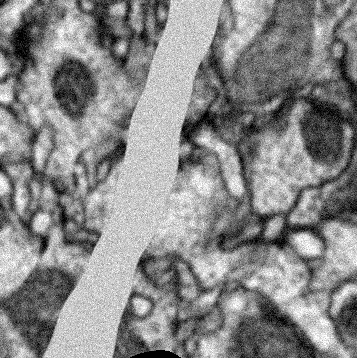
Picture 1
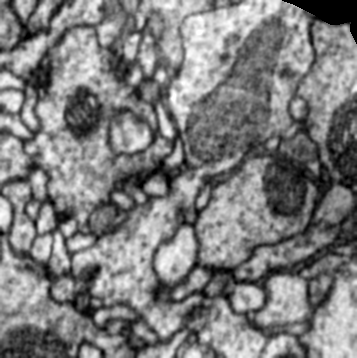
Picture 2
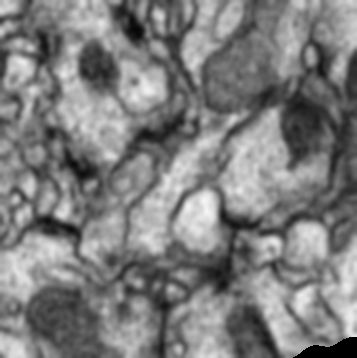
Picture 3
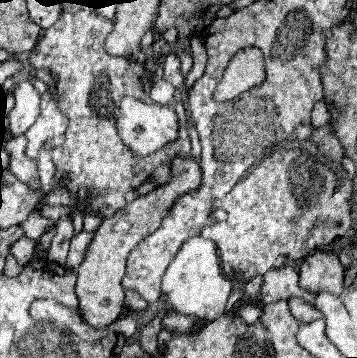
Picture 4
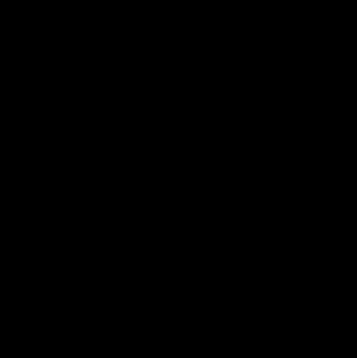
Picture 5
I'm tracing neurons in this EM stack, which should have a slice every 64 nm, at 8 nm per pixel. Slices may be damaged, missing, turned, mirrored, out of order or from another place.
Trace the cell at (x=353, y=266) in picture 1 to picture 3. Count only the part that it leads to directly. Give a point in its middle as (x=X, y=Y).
(x=309, y=245)

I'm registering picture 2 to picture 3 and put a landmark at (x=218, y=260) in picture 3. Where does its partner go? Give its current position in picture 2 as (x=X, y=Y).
(x=191, y=307)

